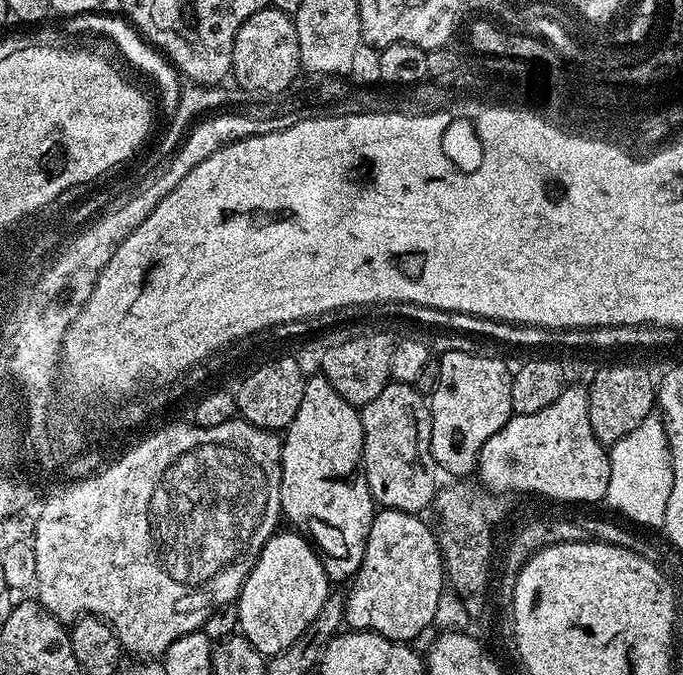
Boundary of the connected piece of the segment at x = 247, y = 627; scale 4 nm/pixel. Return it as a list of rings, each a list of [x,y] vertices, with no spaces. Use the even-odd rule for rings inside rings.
[[[277,531],[262,546],[260,557],[250,570],[238,597],[239,631],[266,658],[278,655],[303,635],[330,593],[330,581],[315,548],[299,531]]]

